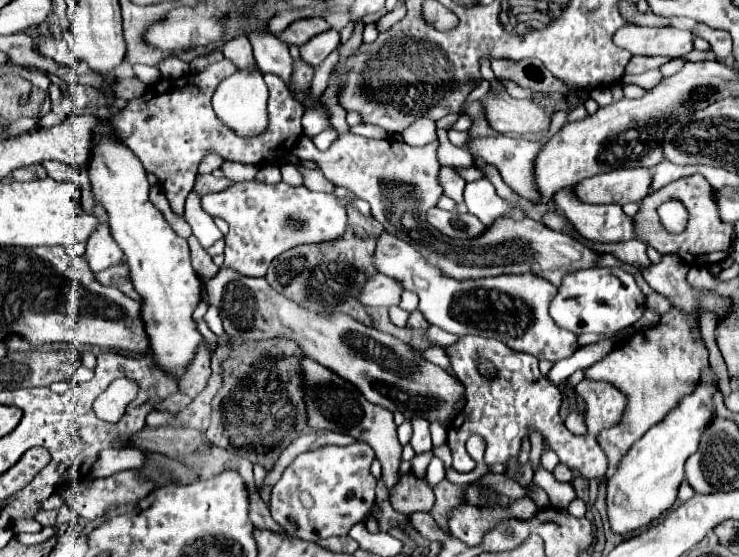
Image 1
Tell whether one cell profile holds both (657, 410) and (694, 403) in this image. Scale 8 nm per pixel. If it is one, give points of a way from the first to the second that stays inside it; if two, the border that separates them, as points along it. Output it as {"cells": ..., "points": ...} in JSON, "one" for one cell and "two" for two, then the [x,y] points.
{"cells":"two","points":[[644,435],[653,426],[662,422],[667,417],[667,414],[674,410],[686,395],[692,394],[698,383],[701,383],[702,377]]}

